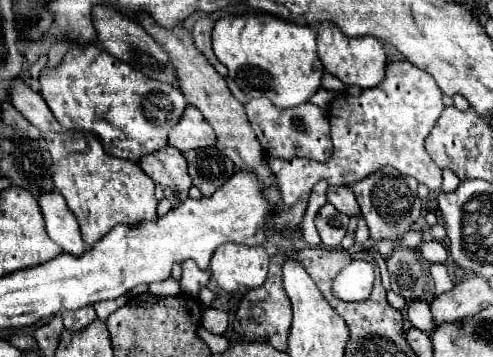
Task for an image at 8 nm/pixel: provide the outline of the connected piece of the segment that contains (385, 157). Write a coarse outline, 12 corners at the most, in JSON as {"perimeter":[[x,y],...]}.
{"perimeter":[[409,61],[329,105],[327,163],[271,159],[283,223],[301,223],[319,179],[351,185],[391,165],[431,191],[423,147],[441,89]]}

